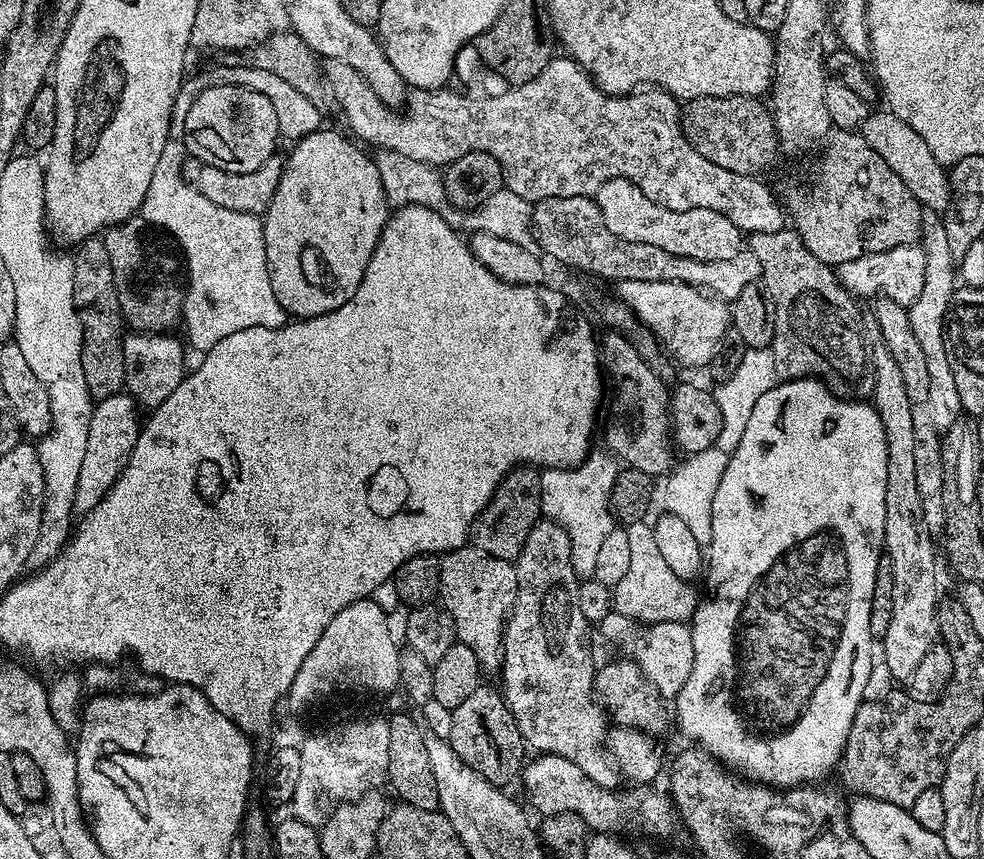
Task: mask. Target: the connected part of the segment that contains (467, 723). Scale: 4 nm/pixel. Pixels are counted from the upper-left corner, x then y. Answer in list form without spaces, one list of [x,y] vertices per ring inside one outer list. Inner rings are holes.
[[[488,682],[481,683],[480,688],[474,690],[470,698],[466,698],[466,702],[452,709],[452,717],[454,726],[450,726],[448,745],[471,768],[475,768],[497,786],[508,786],[515,776],[517,779],[521,775],[526,763],[524,735],[520,733],[514,714],[508,709],[508,703],[497,689],[495,692]]]

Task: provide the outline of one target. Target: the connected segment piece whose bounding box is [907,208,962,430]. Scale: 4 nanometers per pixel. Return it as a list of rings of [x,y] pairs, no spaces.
[[[924,208],[920,240],[925,252],[925,282],[917,300],[907,307],[910,327],[926,353],[926,371],[930,373],[930,398],[928,409],[937,428],[946,430],[955,420],[961,419],[962,405],[958,398],[958,386],[954,383],[954,370],[948,361],[946,321],[950,315],[952,298],[958,291],[958,261],[950,254],[950,241],[946,238],[946,226],[941,213]]]

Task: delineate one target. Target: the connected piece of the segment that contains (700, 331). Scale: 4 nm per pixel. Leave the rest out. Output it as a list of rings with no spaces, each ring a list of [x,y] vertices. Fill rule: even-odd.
[[[619,281],[619,299],[635,313],[635,319],[650,328],[664,348],[684,368],[704,368],[713,363],[724,336],[733,327],[732,309],[723,299],[705,294],[682,282]]]

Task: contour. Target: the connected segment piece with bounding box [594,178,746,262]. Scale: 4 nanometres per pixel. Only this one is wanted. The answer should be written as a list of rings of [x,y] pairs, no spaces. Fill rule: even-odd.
[[[610,178],[602,182],[596,191],[595,202],[598,210],[602,210],[602,218],[610,234],[622,238],[626,242],[646,242],[646,246],[659,246],[661,250],[670,250],[670,254],[678,254],[682,258],[694,258],[706,262],[722,262],[726,258],[734,258],[745,247],[746,240],[740,228],[734,226],[726,218],[726,214],[718,214],[714,210],[670,210],[666,206],[658,206],[638,190],[634,182],[626,178]],[[715,224],[721,224],[729,232],[728,237],[720,236],[708,252],[708,235]]]

